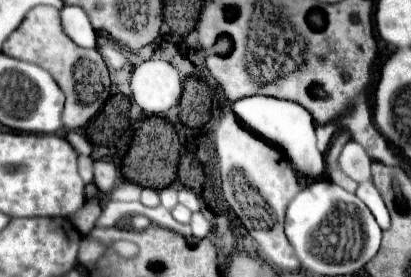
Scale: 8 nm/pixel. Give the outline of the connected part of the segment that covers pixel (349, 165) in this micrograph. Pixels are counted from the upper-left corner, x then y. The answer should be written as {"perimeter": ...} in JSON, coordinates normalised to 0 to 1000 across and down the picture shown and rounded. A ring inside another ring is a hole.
{"perimeter":[[[861,505],[842,513],[832,534],[832,556],[822,570],[827,606],[837,628],[847,628],[856,650],[866,650],[866,708],[881,729],[900,729],[900,599],[891,599],[891,542],[866,520]]]}

